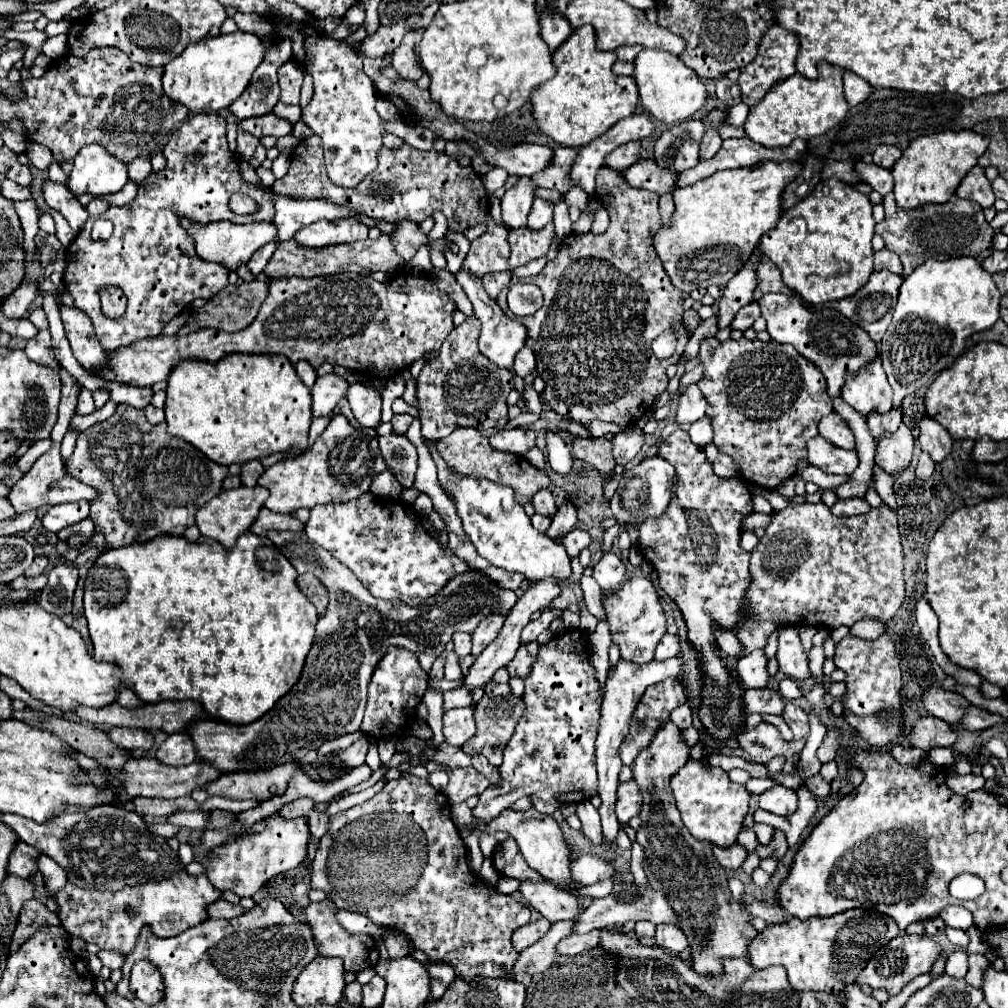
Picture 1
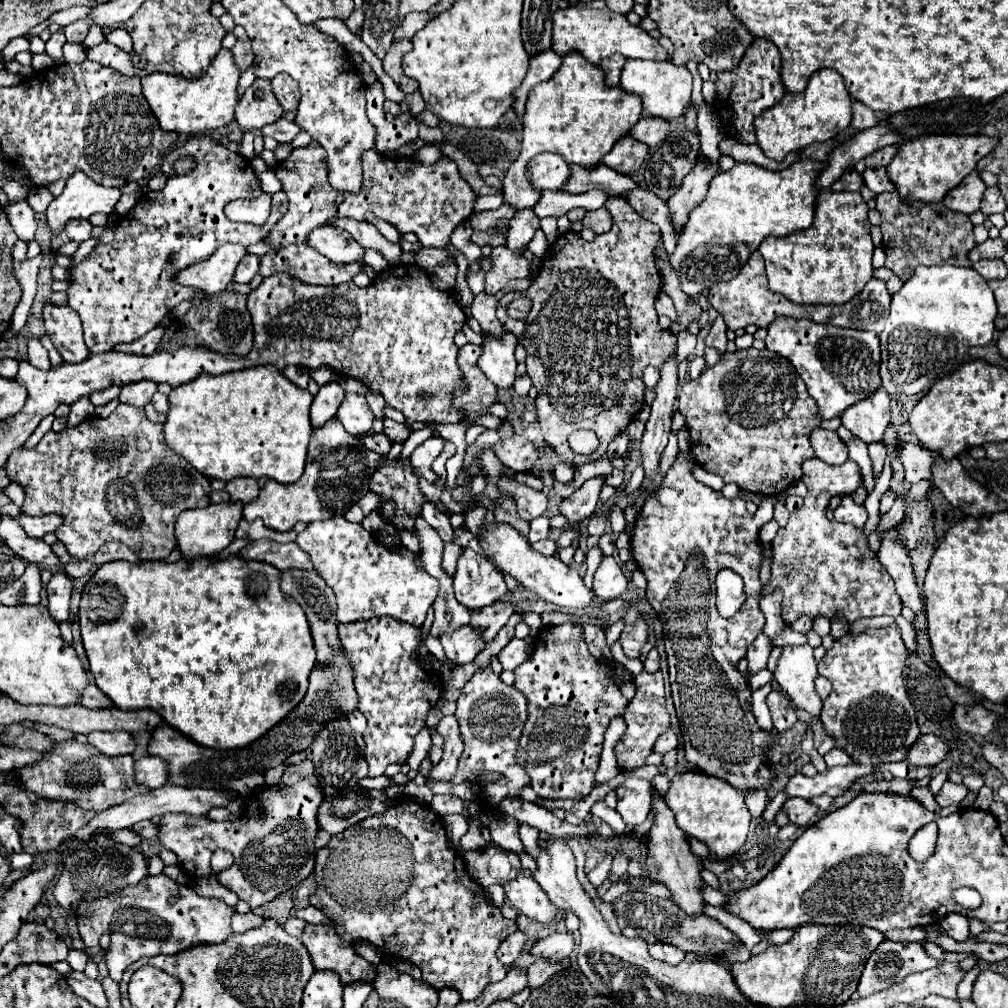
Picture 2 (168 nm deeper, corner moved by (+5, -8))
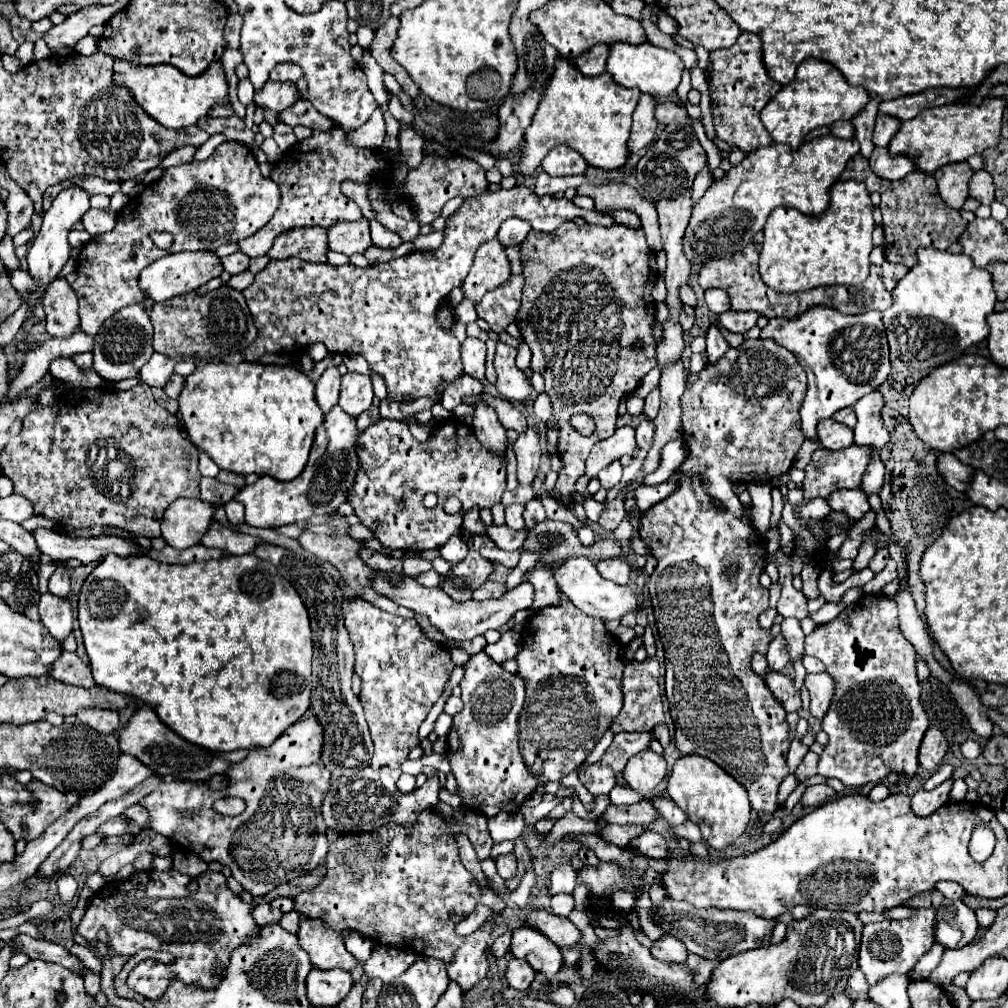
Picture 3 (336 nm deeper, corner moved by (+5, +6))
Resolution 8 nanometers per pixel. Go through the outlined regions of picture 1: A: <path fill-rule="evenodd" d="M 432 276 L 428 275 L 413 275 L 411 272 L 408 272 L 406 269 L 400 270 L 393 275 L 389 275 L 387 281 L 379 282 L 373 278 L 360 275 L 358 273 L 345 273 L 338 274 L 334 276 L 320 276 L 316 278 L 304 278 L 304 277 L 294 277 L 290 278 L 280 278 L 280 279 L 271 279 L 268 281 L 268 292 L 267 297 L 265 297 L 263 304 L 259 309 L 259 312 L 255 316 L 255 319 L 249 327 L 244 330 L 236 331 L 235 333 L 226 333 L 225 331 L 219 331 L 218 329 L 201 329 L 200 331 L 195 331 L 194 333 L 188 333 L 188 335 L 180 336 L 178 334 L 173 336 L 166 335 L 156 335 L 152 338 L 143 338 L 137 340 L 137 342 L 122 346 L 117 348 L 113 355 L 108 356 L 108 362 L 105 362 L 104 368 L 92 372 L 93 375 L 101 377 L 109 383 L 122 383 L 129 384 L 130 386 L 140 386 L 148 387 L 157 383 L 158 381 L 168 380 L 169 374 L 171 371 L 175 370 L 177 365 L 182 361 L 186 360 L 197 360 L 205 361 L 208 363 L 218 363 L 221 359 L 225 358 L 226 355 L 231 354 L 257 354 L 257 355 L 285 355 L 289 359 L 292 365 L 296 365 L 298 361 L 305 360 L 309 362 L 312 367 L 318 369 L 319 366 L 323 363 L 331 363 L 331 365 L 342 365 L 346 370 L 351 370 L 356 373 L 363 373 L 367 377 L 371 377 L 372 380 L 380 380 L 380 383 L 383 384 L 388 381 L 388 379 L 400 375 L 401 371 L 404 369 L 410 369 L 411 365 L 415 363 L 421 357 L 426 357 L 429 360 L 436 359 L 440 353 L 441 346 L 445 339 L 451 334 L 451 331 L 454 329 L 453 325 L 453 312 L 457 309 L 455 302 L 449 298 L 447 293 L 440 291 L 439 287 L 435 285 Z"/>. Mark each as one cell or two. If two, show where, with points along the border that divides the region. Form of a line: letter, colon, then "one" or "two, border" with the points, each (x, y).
A: one

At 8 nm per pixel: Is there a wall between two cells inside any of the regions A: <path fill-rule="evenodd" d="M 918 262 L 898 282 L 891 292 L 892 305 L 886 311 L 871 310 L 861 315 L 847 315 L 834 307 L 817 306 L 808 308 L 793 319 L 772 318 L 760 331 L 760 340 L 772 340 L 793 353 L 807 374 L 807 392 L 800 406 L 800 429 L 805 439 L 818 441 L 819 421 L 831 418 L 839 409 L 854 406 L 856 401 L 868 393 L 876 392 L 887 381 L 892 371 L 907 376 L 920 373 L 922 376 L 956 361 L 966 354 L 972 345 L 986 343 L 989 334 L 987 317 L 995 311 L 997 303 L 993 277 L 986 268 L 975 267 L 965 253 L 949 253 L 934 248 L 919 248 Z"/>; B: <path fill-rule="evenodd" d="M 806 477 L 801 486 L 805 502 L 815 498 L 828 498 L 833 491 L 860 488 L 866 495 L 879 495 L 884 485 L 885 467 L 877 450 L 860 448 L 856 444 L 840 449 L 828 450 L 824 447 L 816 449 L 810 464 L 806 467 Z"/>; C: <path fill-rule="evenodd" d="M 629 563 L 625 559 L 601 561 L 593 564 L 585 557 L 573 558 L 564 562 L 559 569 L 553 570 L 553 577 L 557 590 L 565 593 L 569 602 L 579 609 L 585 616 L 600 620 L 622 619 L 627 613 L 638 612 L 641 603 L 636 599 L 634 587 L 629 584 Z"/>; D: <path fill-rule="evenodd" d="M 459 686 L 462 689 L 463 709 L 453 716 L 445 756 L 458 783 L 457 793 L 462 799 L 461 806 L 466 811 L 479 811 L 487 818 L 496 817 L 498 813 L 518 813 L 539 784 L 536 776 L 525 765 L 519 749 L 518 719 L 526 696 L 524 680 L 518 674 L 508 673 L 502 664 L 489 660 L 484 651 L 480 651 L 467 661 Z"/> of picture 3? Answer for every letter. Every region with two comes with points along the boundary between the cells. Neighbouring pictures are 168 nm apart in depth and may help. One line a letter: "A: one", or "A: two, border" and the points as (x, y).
A: two, border (882, 312), (881, 319), (893, 370)
B: two, border (872, 450), (871, 458), (861, 477), (860, 487)
C: two, border (596, 564), (595, 569), (606, 579), (618, 584), (629, 585)
D: one

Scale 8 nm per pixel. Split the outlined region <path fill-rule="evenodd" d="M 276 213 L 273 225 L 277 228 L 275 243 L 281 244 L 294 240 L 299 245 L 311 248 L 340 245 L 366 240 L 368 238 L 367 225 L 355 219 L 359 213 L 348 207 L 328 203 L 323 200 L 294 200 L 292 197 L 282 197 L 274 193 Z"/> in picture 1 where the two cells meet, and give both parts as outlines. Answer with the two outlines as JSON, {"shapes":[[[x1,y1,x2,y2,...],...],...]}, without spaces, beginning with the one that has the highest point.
{"shapes":[[[274,193,276,213,273,225,277,228,275,243,281,244,294,238,303,226,320,220,333,221,342,218,356,218,359,213,348,207,323,200,294,200]],[[342,218,333,221,320,220,303,226,294,234,293,240,299,245,311,248,340,245,366,240,367,225,355,218]]]}

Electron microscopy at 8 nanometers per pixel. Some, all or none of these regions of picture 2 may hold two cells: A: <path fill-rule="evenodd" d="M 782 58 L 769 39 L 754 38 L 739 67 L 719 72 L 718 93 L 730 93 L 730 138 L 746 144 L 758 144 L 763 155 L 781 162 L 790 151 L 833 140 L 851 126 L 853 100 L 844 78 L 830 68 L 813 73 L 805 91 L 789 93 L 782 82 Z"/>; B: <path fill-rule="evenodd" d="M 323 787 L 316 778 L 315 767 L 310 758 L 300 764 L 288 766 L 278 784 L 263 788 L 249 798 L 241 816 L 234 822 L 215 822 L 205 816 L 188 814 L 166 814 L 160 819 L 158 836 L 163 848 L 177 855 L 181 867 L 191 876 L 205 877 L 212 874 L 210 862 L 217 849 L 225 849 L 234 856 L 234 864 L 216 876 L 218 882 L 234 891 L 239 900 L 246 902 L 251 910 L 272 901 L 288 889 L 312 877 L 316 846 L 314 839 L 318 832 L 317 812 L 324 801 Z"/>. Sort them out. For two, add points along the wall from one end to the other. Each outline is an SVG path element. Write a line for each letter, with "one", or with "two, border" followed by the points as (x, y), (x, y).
A: two, border (786, 91), (777, 102), (765, 109), (754, 120), (752, 125), (757, 143)
B: one

